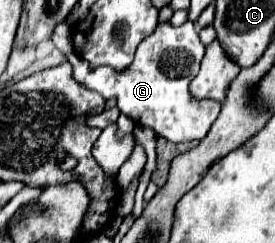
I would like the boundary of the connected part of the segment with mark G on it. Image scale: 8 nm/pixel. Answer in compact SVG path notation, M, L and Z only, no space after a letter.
M164 21L156 25L154 33L148 35L142 45L138 45L134 61L124 71L112 67L90 67L90 63L76 53L70 53L68 61L74 65L78 81L100 93L104 99L114 97L118 101L116 107L138 125L154 129L156 135L162 135L172 143L184 143L192 139L200 141L220 113L218 101L214 101L214 107L206 107L206 99L196 99L190 93L190 83L198 75L204 51L206 47L202 45L192 21L186 21L180 27Z

